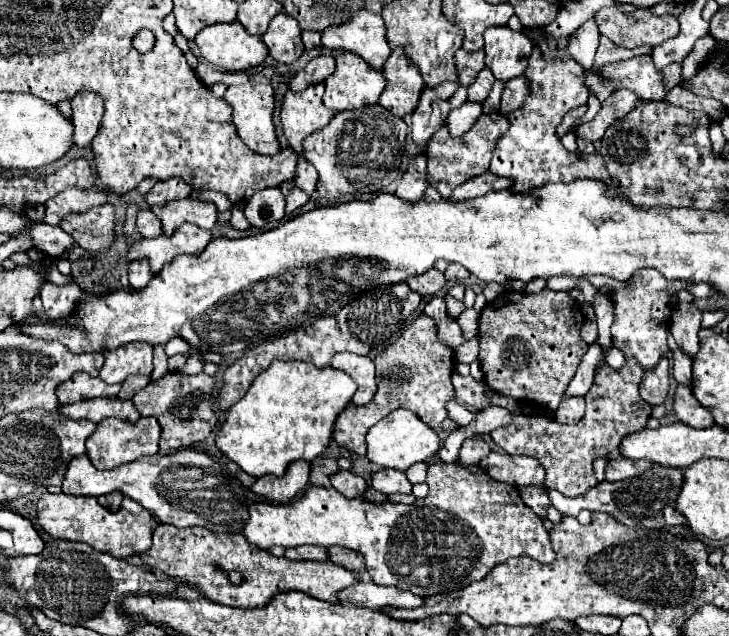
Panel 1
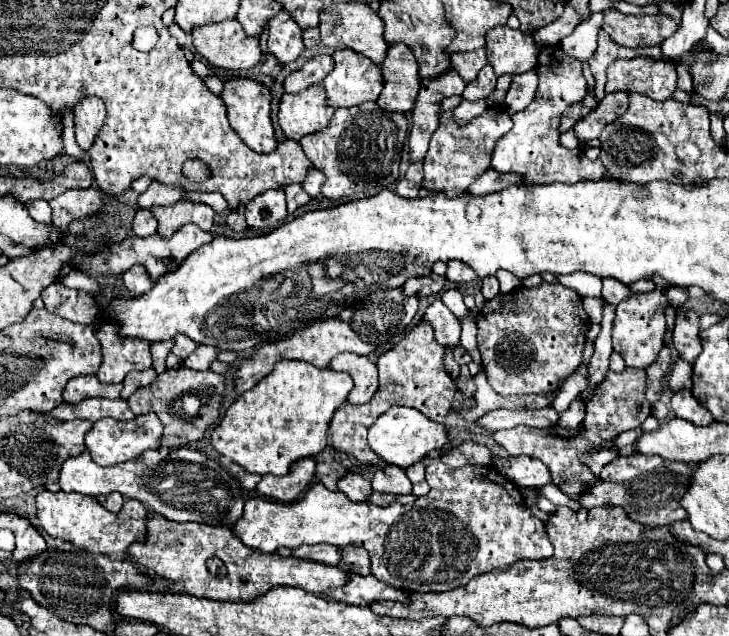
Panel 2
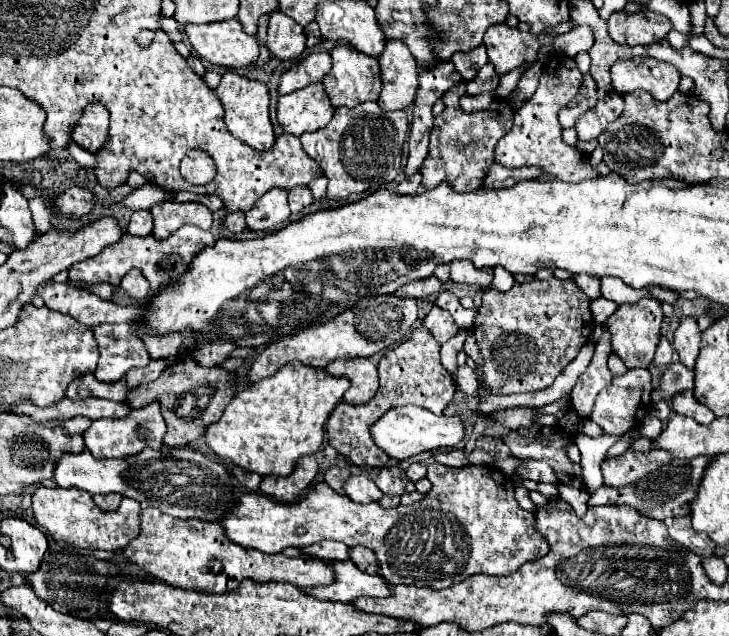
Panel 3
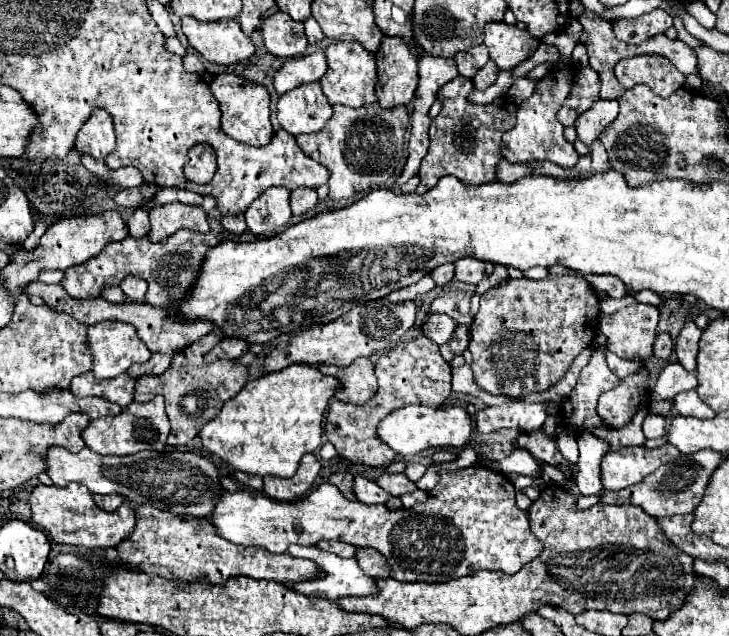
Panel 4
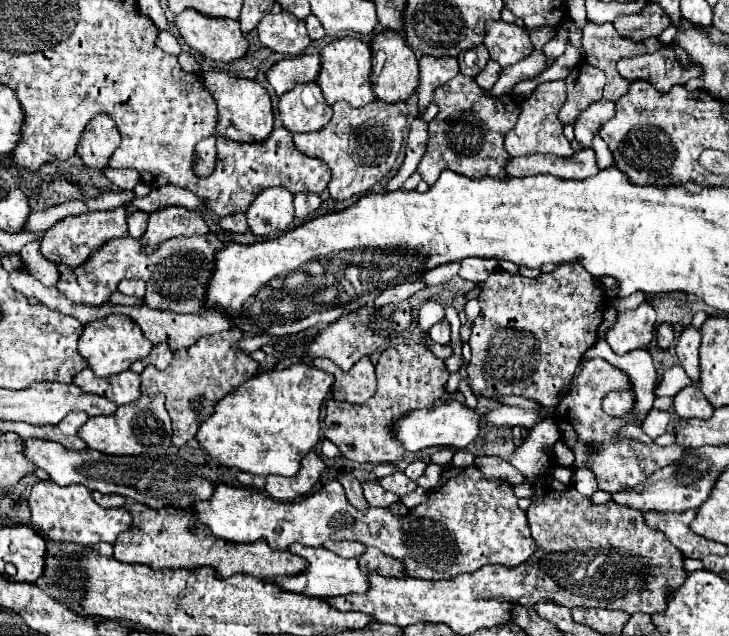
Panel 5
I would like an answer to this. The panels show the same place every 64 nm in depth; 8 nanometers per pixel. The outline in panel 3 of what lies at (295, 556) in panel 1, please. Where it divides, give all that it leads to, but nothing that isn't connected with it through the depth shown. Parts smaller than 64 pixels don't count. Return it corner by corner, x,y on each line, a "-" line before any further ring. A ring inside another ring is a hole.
332,540
312,544
304,550
310,552
310,556
316,556
320,560
348,560
348,546
340,542
332,542

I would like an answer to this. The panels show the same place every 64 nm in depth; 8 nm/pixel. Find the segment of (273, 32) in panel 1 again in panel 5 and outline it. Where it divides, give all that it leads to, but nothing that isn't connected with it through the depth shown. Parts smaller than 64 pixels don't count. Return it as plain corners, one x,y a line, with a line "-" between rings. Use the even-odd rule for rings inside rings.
282,10
280,14
266,14
256,30
262,46
270,48
272,52
298,56
310,44
304,20
298,20
286,10

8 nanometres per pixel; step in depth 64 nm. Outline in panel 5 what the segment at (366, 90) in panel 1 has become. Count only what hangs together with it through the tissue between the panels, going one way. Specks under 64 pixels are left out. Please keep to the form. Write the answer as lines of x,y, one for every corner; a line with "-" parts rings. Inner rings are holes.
344,36
338,40
332,40
328,46
322,48
320,52
322,58
322,68
320,76
316,78
316,84
322,90
322,96
328,104
334,104
338,100
348,102
350,106
366,106
370,100
374,100
374,92
370,86
370,60
372,52
366,42
354,36

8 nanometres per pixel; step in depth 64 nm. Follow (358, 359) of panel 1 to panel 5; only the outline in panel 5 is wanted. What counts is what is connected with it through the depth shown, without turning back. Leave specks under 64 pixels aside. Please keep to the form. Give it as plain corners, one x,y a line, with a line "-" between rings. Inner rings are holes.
368,356
360,358
354,368
344,372
338,368
332,360
328,358
314,358
312,364
328,374
334,376
334,390
332,396
336,400
346,400
354,404
366,402
374,392
376,392
376,374
374,374
374,364
370,362

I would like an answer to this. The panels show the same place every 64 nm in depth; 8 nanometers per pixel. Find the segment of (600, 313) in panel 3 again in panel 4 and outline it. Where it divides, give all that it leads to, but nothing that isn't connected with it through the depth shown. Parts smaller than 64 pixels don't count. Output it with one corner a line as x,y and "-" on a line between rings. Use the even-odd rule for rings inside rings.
624,296
620,300
614,300
614,298
602,298
600,300
600,312
602,314
616,314
618,310
626,308
626,306
634,306
638,304
638,300
634,296

